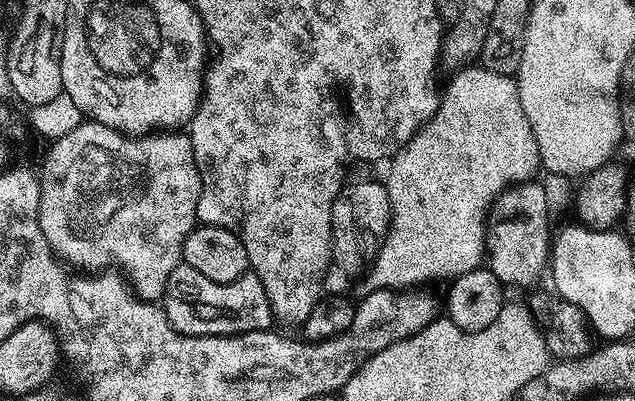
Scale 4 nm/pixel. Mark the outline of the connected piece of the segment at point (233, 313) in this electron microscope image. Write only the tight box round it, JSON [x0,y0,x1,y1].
[162,261,274,335]

